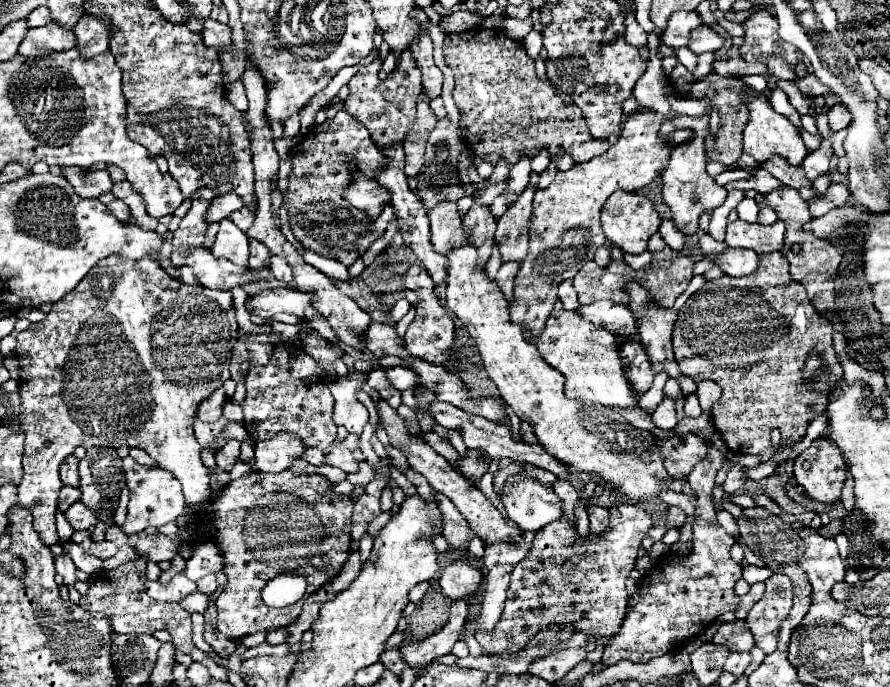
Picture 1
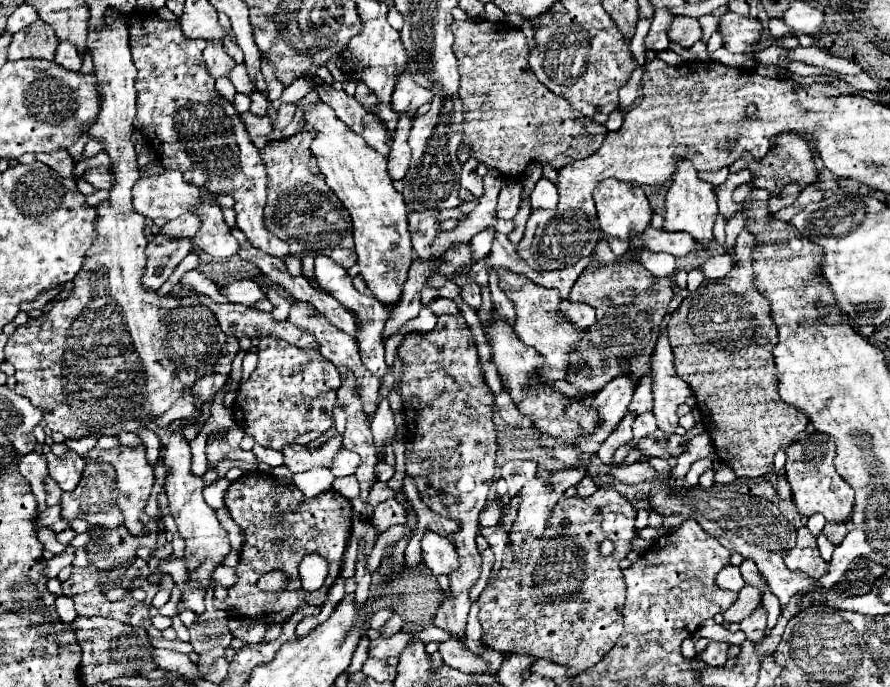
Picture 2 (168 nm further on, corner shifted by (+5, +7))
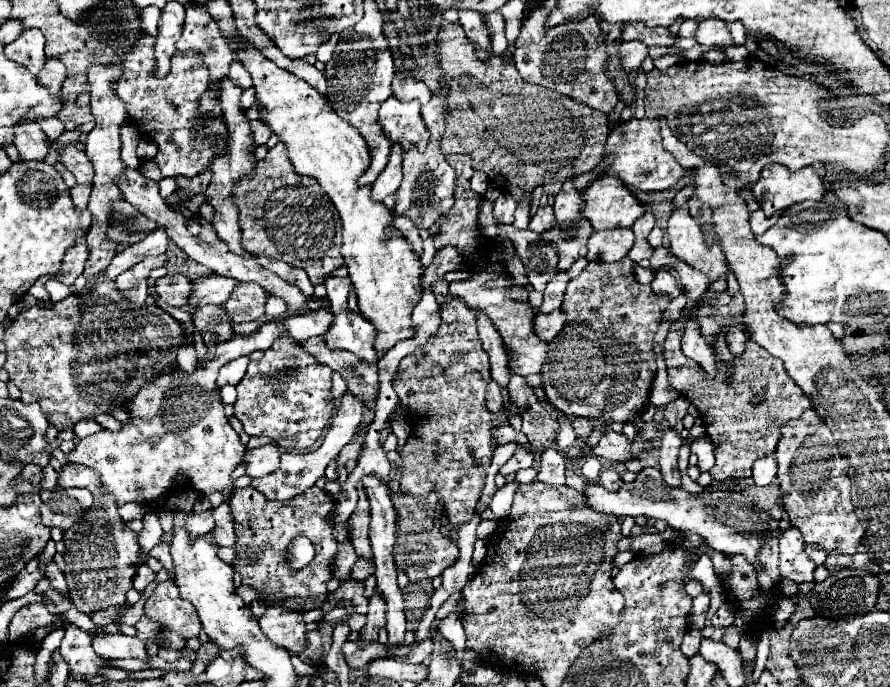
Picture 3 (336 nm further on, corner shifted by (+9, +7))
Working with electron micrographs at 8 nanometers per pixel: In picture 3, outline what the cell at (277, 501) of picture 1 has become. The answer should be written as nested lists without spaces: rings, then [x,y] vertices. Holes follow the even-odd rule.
[[[253,487],[235,489],[229,501],[233,519],[235,519],[235,559],[233,569],[241,575],[243,585],[255,587],[255,591],[265,597],[269,593],[283,593],[287,591],[289,597],[281,607],[297,609],[305,613],[309,609],[317,609],[327,601],[327,581],[333,577],[331,563],[337,553],[337,541],[333,539],[333,527],[327,515],[333,511],[333,499],[319,487],[310,489],[313,497],[297,495],[289,501],[269,501],[257,493]],[[297,535],[307,537],[315,547],[315,559],[301,571],[291,571],[285,563],[285,551],[291,539]]]

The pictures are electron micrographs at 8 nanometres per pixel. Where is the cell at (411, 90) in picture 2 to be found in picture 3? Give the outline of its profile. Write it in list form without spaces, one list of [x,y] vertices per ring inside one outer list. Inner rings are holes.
[[[389,97],[379,109],[377,123],[389,143],[399,145],[403,151],[409,151],[411,147],[425,151],[429,143],[429,131],[421,119],[419,101],[403,103],[397,97]]]

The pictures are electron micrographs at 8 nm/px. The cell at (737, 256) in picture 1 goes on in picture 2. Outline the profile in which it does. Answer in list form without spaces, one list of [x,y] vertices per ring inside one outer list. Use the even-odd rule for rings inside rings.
[[[647,227],[643,235],[633,237],[631,245],[635,247],[645,245],[655,253],[671,253],[675,257],[683,257],[697,251],[697,241],[689,233],[683,233],[683,231],[669,233],[669,231],[657,231],[653,227]]]

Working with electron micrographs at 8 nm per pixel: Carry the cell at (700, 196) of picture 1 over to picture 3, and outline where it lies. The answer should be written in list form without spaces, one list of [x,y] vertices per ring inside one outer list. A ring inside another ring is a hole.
[[[679,207],[671,213],[667,235],[671,243],[671,255],[675,255],[679,261],[703,271],[709,281],[717,281],[719,277],[729,275],[729,267],[725,257],[721,257],[721,249],[713,245],[709,249],[705,245],[705,235],[701,233],[701,221],[695,217],[689,217],[687,207]]]

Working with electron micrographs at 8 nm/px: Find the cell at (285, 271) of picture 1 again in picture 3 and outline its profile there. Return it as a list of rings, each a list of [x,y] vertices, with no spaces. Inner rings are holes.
[[[282,333],[263,359],[249,363],[245,377],[237,385],[235,417],[243,423],[247,435],[271,437],[287,451],[307,451],[317,445],[335,415],[331,373],[327,365],[307,355],[288,333]]]

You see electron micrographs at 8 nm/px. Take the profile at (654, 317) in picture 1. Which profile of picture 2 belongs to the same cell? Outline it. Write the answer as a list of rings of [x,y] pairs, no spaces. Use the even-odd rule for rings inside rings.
[[[667,329],[659,331],[655,351],[651,353],[649,375],[653,379],[653,415],[657,419],[657,425],[667,433],[675,433],[679,421],[677,405],[685,403],[685,399],[693,395],[693,391],[681,377],[677,377]]]

